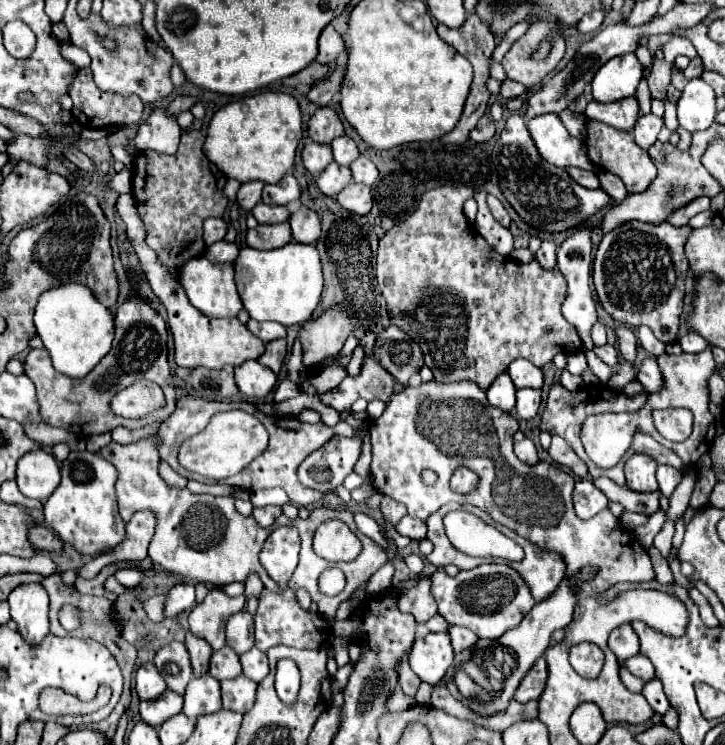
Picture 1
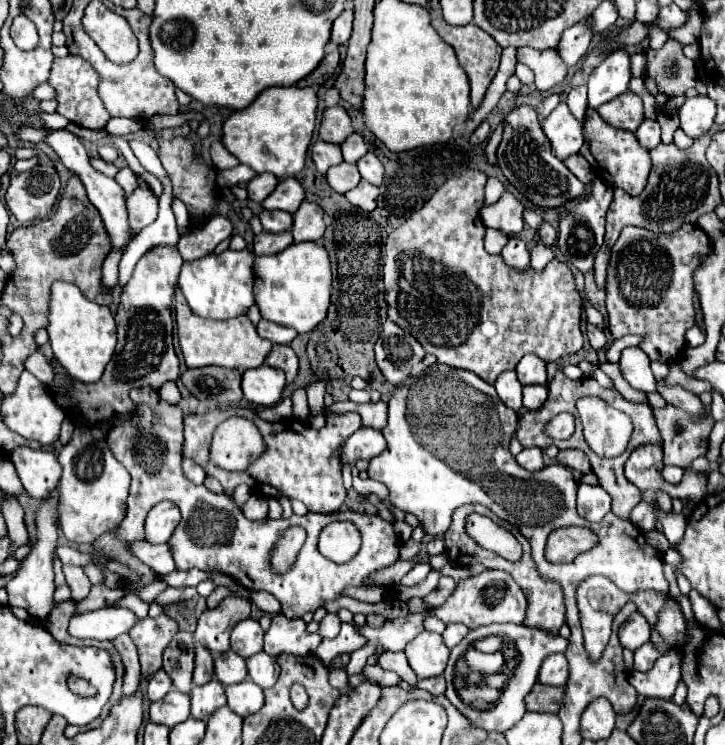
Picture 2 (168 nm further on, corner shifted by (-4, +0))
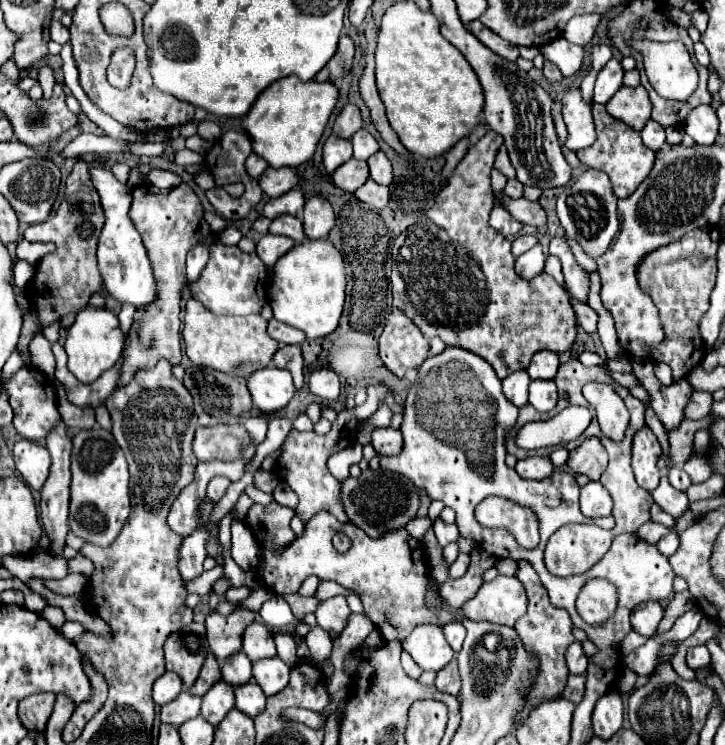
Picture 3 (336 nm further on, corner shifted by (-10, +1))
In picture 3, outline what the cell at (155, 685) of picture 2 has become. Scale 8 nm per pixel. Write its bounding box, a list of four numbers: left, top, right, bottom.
[152,671,182,705]

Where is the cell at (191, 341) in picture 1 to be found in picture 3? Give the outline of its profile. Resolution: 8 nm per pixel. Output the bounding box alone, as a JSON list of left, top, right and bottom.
[182,299,278,377]

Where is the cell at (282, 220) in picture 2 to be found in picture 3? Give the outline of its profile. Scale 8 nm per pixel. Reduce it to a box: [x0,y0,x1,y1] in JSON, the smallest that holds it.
[270,215,306,243]

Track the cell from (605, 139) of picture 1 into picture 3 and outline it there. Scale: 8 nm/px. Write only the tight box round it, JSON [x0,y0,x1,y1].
[576,103,654,199]

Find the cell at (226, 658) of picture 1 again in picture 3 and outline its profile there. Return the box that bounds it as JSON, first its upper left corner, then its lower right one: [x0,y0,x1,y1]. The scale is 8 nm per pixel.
[222,651,252,687]

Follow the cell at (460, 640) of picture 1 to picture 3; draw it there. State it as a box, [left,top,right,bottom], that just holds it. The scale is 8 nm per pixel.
[442,623,466,653]

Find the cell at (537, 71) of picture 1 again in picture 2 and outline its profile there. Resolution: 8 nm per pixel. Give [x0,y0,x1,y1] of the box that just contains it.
[516,48,566,90]

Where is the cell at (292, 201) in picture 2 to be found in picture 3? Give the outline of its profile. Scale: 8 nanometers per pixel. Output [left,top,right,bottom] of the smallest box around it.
[264,187,304,219]

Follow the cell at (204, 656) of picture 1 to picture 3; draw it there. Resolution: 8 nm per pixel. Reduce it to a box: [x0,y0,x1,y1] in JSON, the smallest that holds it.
[188,653,222,697]

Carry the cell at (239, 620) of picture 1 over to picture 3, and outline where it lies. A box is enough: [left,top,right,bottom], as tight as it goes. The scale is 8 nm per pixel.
[242,621,276,663]

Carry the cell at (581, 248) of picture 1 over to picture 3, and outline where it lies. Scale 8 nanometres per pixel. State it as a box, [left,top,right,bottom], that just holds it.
[556,169,620,257]

